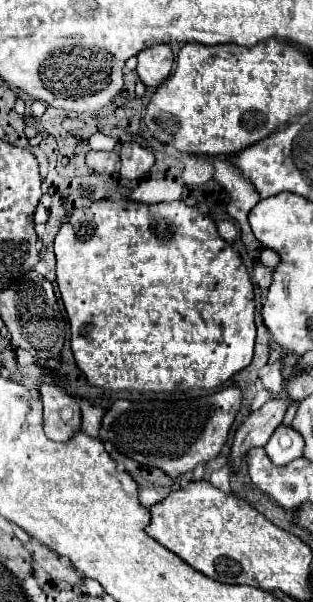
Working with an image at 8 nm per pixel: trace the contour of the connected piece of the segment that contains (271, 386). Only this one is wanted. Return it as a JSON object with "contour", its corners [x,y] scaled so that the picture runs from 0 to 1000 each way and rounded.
{"contour":[[[869,603],[863,616],[837,626],[837,640],[843,646],[856,646],[863,653],[875,653],[875,659],[888,663],[901,653],[901,623],[895,623],[895,603]]]}

